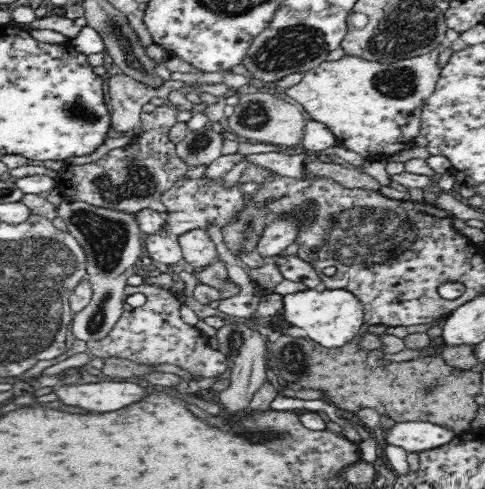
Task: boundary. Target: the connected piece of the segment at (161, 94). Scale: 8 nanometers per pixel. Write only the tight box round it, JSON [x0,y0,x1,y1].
[108,73,206,134]

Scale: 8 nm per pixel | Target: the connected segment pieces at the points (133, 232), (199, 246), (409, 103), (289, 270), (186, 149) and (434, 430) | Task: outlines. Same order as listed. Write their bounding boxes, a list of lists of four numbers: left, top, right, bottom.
[[57,201,142,342],[177,228,217,267],[284,48,441,161],[268,253,321,289],[175,128,223,169],[385,422,455,453]]

